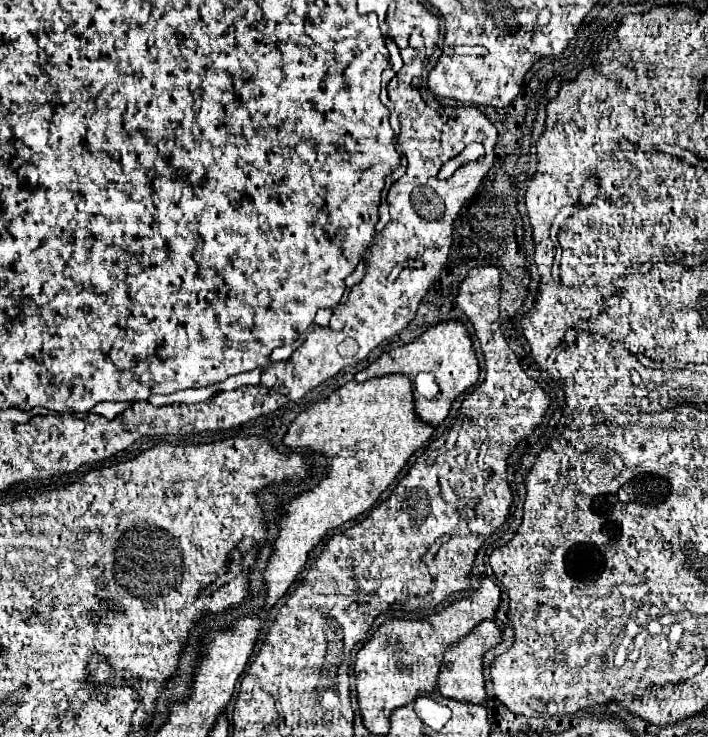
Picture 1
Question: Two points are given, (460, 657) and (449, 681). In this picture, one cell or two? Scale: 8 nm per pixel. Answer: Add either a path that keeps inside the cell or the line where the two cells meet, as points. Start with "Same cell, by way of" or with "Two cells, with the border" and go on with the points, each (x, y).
Same cell, by way of (460, 672)

